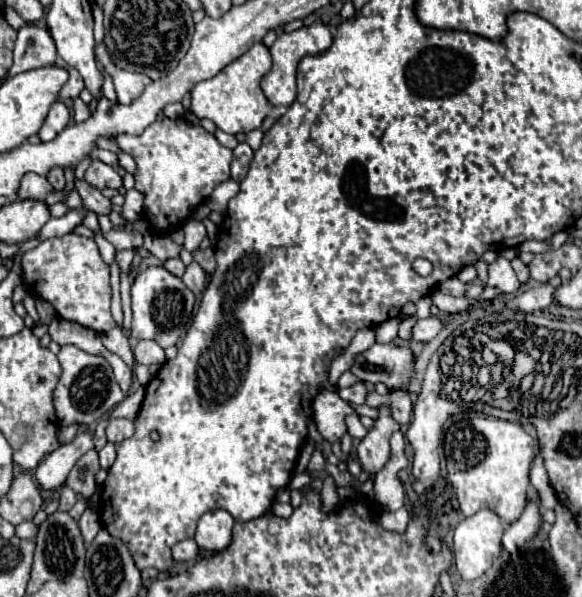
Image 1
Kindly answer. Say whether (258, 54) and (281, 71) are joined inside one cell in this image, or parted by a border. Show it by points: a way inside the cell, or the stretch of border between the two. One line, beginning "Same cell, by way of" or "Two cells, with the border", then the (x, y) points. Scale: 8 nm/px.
Two cells, with the border (269, 49), (273, 60), (272, 69), (262, 78), (261, 87), (264, 91), (264, 94), (266, 95), (266, 98), (273, 104), (273, 107), (275, 109)

